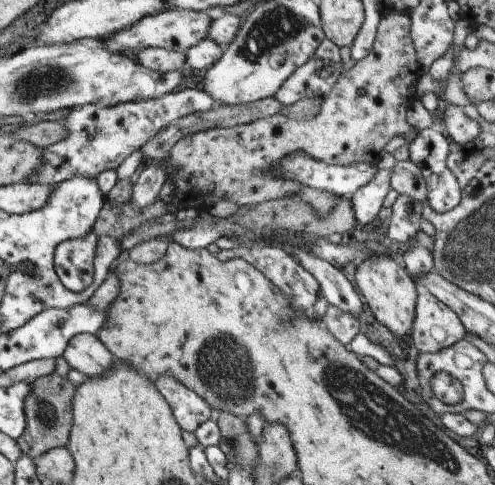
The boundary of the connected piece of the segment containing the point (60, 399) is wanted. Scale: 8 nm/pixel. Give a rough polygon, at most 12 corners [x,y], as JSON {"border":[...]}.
{"border":[[56,372],[34,381],[16,440],[37,458],[67,445],[76,387]]}

